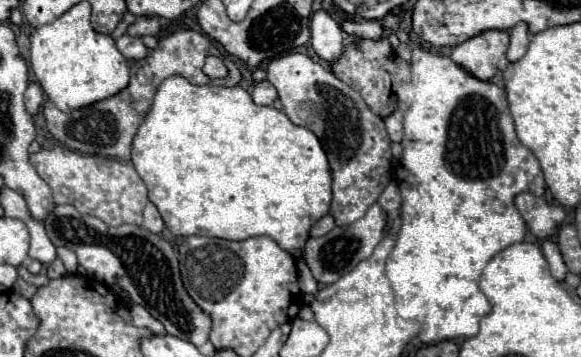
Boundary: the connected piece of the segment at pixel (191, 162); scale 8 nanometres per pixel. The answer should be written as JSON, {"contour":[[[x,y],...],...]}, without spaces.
{"contour":[[[173,75],[157,89],[153,105],[133,137],[131,163],[147,185],[149,201],[159,209],[171,235],[205,235],[229,241],[267,235],[297,259],[301,291],[313,295],[319,291],[303,261],[303,245],[309,239],[311,217],[319,219],[329,211],[331,173],[319,139],[309,129],[293,125],[283,111],[253,103],[251,95],[239,85],[193,85],[185,77]]]}

